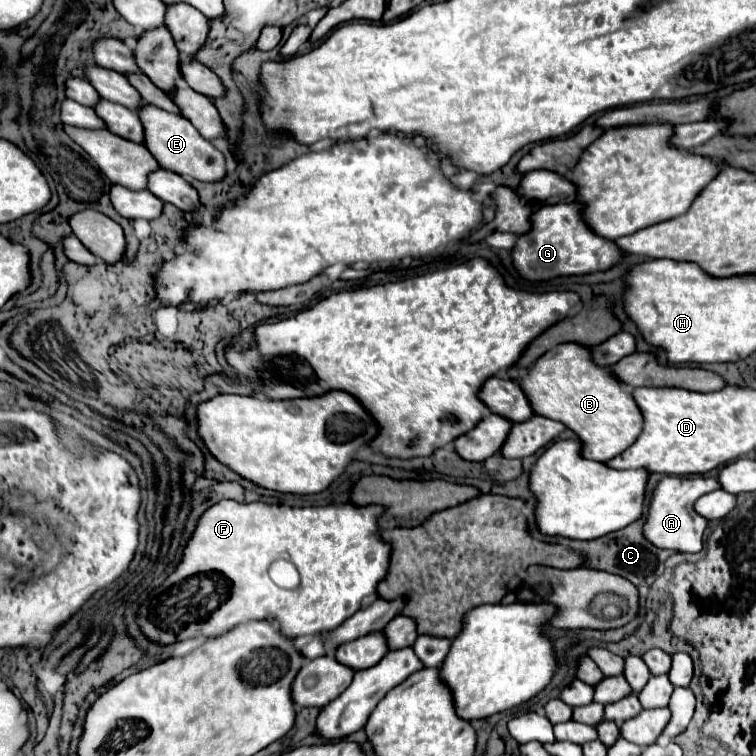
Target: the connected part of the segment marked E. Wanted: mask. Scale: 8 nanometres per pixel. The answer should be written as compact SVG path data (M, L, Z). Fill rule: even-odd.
M144 103L144 109L138 113L140 121L144 121L144 147L160 161L162 169L174 171L178 175L188 175L198 181L220 181L226 173L226 163L224 155L210 143L206 141L192 123L188 123L182 115L178 113L168 113L164 109L156 109L152 105Z

